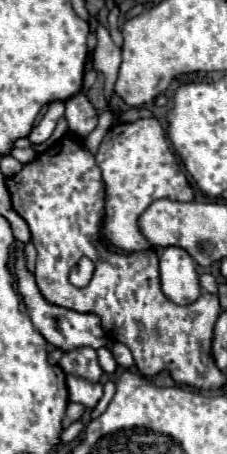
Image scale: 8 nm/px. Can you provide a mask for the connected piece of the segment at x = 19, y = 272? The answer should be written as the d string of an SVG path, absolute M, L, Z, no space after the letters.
M20 254L18 260L16 260L16 276L18 276L18 292L22 294L22 298L28 306L30 320L36 326L36 330L46 338L48 344L52 344L52 346L56 346L64 352L70 352L70 350L76 350L76 348L82 348L82 346L90 346L94 350L106 346L106 334L102 332L100 318L96 314L80 314L76 310L52 306L42 298L42 294L40 294L36 282L34 282L34 276L26 270L24 254Z

